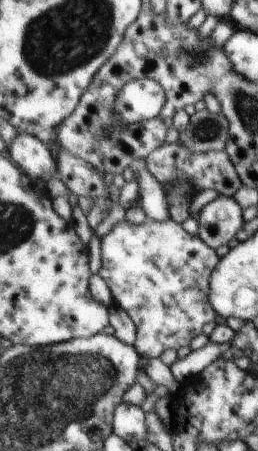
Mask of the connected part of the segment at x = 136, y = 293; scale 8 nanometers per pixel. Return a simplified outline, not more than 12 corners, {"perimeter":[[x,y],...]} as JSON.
{"perimeter":[[124,218],[99,273],[137,326],[143,366],[217,312],[222,258],[173,218]]}

